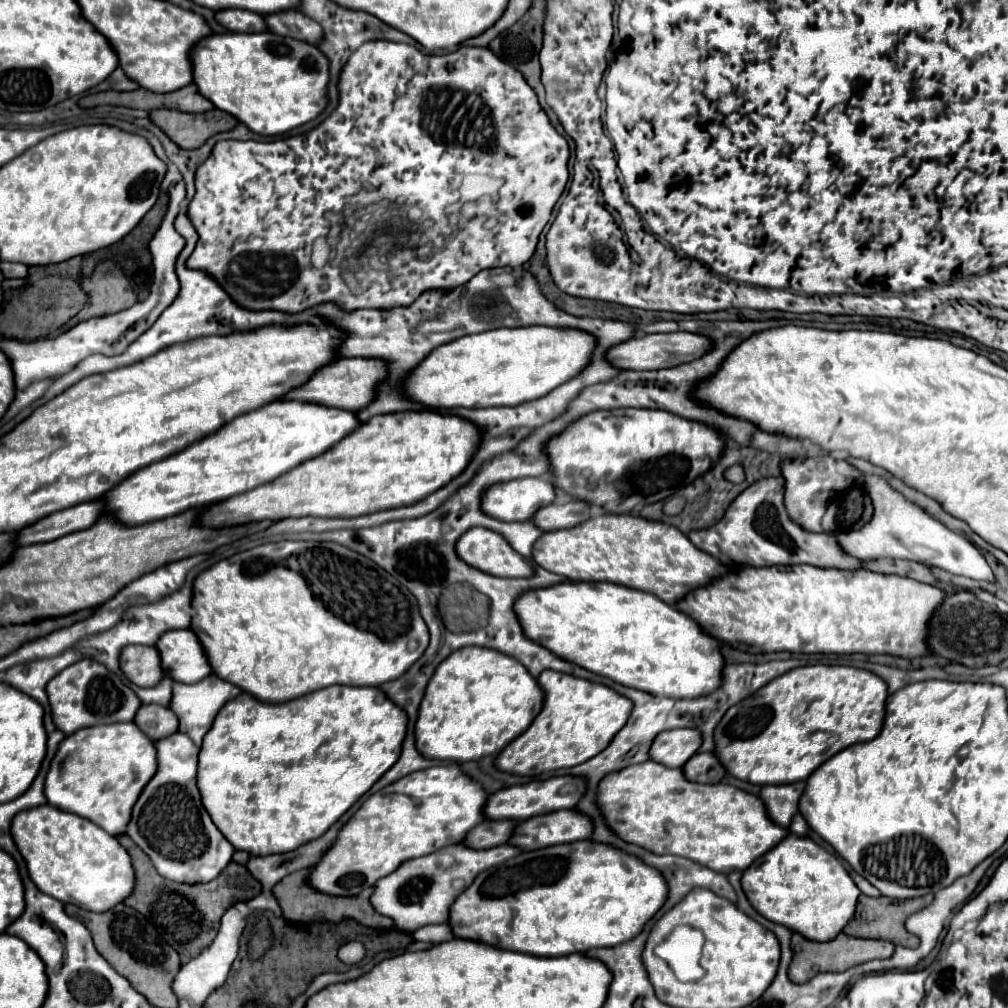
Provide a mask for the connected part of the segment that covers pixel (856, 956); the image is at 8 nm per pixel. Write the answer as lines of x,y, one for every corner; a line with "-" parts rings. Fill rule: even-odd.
844,932
838,934
830,942
812,942
812,940
802,938
800,934
792,934
790,948
792,948
794,956
792,956
792,962
790,962
790,968
788,968
788,978
796,984
808,982
810,978
814,978
820,972
844,972
846,968
852,968
856,964
874,960
874,958
890,958
894,954
894,944
892,942
852,938
852,936
846,936

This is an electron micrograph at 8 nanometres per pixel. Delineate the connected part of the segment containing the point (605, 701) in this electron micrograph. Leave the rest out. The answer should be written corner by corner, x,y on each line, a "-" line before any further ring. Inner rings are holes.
544,670
538,678
538,684
544,692
542,710
530,728
496,756
494,766
500,772
516,776
540,776
542,772
578,766
602,752
616,732
626,724
632,712
632,702
612,688
566,676
562,672

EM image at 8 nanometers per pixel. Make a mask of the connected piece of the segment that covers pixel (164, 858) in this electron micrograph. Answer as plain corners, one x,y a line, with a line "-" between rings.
174,732
154,742
154,746
158,770
134,804
126,834
148,854
160,876
184,884
210,882
232,862
234,846
222,836
202,806
196,786
198,746
182,732

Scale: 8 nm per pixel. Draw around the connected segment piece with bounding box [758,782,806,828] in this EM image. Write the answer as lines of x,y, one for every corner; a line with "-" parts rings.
794,782
790,786
762,786
758,796
768,808
770,820
778,826
790,826
792,816
798,812
798,800
804,790
804,782

